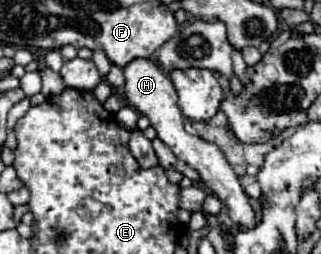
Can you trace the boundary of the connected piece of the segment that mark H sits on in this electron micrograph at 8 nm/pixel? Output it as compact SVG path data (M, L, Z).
M135 58L123 68L123 74L125 74L125 96L127 96L129 106L139 110L143 116L147 116L151 120L151 126L157 130L159 140L163 144L167 144L177 158L185 160L191 168L195 168L201 174L203 188L213 192L229 208L231 220L235 220L237 224L241 224L245 228L255 226L255 212L253 212L253 208L249 204L249 198L247 198L247 194L245 194L245 190L241 186L239 176L231 170L229 162L225 160L223 152L215 144L205 142L205 140L195 138L195 136L185 132L183 114L181 114L181 110L177 106L175 86L173 86L171 78L161 70L157 60Z

